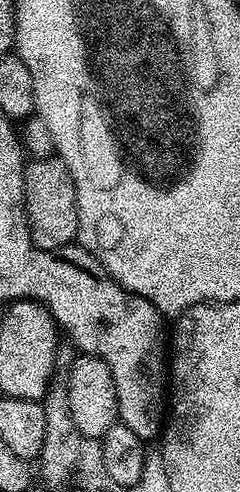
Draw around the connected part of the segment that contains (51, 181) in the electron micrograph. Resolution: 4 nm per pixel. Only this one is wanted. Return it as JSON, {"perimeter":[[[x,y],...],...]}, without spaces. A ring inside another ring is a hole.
{"perimeter":[[[55,155],[32,157],[24,167],[24,214],[28,216],[28,230],[34,247],[60,251],[63,245],[76,241],[78,227],[78,199],[74,179]]]}

